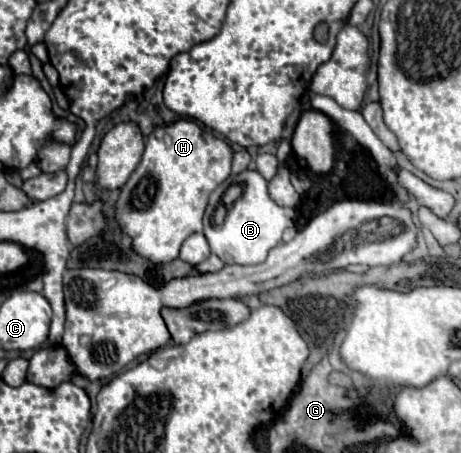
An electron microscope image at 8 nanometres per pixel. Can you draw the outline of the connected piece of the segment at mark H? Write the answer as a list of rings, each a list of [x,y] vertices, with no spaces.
[[[178,119],[170,125],[158,125],[148,141],[146,141],[146,151],[142,155],[142,161],[138,163],[136,171],[130,175],[126,185],[122,187],[120,199],[116,203],[116,221],[122,227],[126,235],[132,237],[134,251],[152,263],[168,263],[178,257],[178,249],[182,241],[196,231],[202,231],[202,215],[208,205],[208,195],[228,179],[230,169],[232,169],[232,157],[234,151],[232,147],[214,137],[208,129],[200,127],[194,121],[188,119]]]

